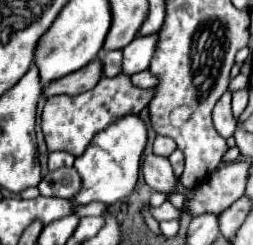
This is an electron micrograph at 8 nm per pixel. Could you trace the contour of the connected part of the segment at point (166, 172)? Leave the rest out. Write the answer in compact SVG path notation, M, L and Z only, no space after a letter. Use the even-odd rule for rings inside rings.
M148 155L144 159L144 165L142 165L142 173L144 173L144 179L146 183L154 189L154 191L160 191L164 193L166 197L178 193L178 177L174 175L172 167L170 167L170 161L166 157L158 157L158 155Z

